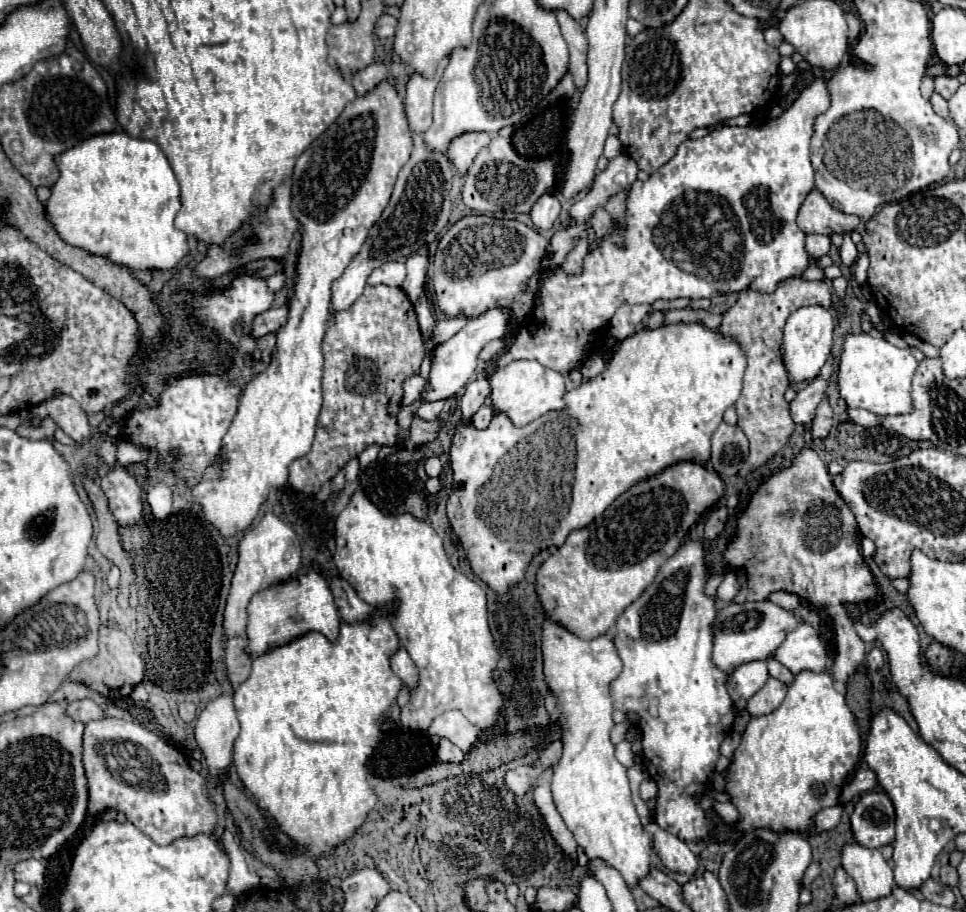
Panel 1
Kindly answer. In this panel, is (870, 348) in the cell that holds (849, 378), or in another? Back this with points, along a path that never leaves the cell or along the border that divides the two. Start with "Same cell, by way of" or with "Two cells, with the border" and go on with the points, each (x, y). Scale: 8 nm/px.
Same cell, by way of (858, 363)

